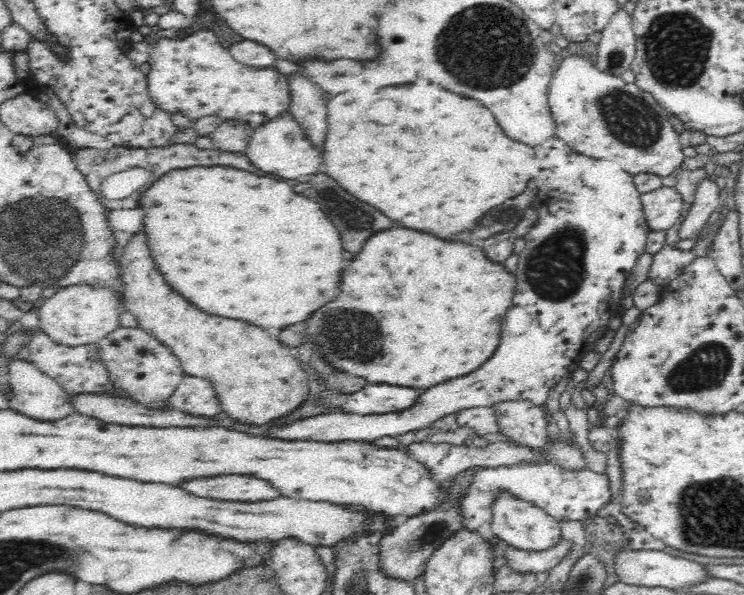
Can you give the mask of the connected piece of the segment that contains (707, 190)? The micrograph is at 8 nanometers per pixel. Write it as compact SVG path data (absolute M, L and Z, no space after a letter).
M705 178L698 184L694 202L680 228L682 240L700 235L710 216L720 210L720 190L720 185L712 179Z

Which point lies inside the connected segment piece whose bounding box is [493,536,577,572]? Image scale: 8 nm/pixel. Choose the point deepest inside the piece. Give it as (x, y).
(537, 560)

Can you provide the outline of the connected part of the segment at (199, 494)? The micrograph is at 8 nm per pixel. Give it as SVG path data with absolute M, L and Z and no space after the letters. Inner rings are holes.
M245 474L202 475L182 481L182 490L197 498L231 502L259 502L280 497L268 481Z

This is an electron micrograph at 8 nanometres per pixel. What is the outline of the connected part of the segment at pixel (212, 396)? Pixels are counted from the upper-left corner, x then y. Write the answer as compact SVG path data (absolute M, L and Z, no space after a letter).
M188 374L182 377L166 404L192 414L211 417L222 412L224 408L212 382Z

